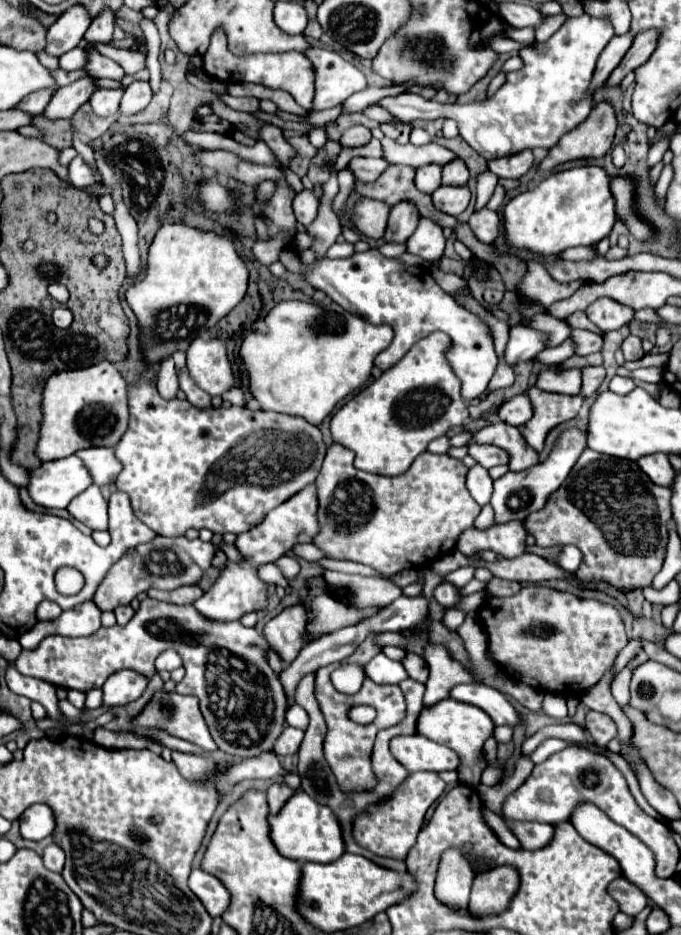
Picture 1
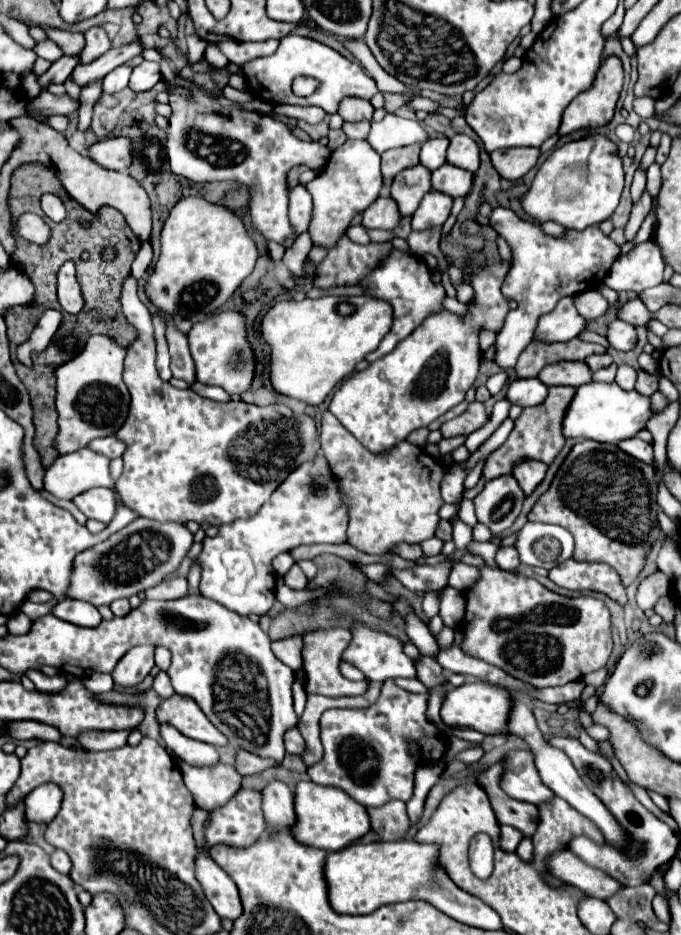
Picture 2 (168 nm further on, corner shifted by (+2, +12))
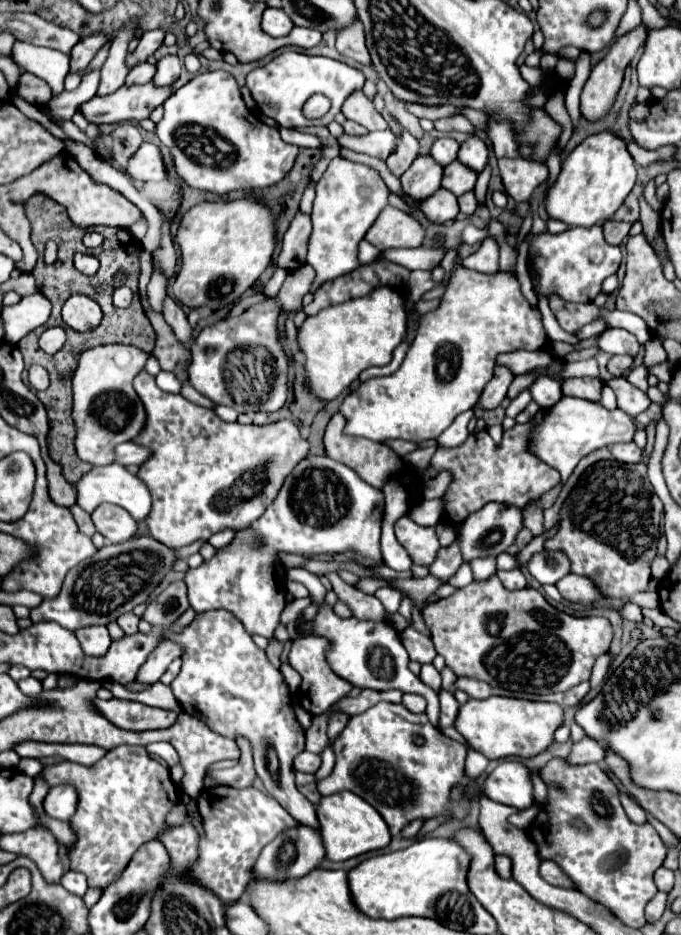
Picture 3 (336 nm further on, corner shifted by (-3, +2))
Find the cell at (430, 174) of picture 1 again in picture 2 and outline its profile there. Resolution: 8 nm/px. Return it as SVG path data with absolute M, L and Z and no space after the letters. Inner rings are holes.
M430 138L422 144L420 150L420 164L424 164L428 170L436 170L446 162L446 150L448 150L448 138Z

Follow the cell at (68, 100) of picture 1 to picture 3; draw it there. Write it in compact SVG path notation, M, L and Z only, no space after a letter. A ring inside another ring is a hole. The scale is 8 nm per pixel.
M149 30L141 36L139 40L139 46L127 54L127 66L133 68L141 62L145 62L149 56L153 56L153 52L163 44L163 38L165 38L165 32L163 30Z

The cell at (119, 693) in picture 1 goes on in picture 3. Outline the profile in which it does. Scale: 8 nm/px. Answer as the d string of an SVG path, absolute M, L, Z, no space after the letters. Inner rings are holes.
M163 642L161 646L157 646L157 648L149 654L149 658L145 660L145 664L143 664L141 670L137 672L135 682L147 684L147 686L155 684L155 682L163 676L163 672L165 672L167 666L171 664L171 660L175 660L175 658L179 658L179 656L181 656L181 648L179 648L177 644L173 644L173 642Z

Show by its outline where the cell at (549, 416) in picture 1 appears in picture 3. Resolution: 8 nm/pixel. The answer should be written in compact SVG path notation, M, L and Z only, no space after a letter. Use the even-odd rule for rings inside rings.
M539 410L533 416L533 420L529 420L527 424L517 424L515 428L505 430L503 444L501 448L495 448L495 450L487 430L481 430L479 434L469 434L461 446L455 446L455 448L439 446L431 460L431 466L440 473L424 484L423 497L436 499L445 493L447 504L445 504L443 518L455 526L463 522L471 512L477 512L481 506L485 506L491 500L497 500L503 504L515 504L523 508L527 502L555 488L561 482L561 474L545 466L545 462L541 462L535 454L529 454L529 430L533 430L533 426L541 422L541 418L545 418L545 410ZM441 470L444 471L441 472ZM447 470L453 472L453 482L451 482L452 474ZM448 486L449 490L445 492Z

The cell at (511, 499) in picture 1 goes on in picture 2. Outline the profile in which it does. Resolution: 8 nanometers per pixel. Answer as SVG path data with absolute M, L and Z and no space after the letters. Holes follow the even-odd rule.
M500 476L500 480L492 480L492 484L486 484L484 490L474 498L476 518L480 524L488 526L492 534L500 534L514 524L514 520L518 518L518 514L522 510L522 502L524 502L524 494L520 492L516 478L514 476Z

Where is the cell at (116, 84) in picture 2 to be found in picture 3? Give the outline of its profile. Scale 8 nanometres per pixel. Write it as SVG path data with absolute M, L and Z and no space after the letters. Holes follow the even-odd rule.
M143 62L143 64L139 64L139 66L135 66L129 74L127 74L127 78L125 78L125 86L133 86L133 84L145 84L145 82L149 82L151 78L153 78L153 74L155 74L155 66L153 64L149 64L149 62Z

